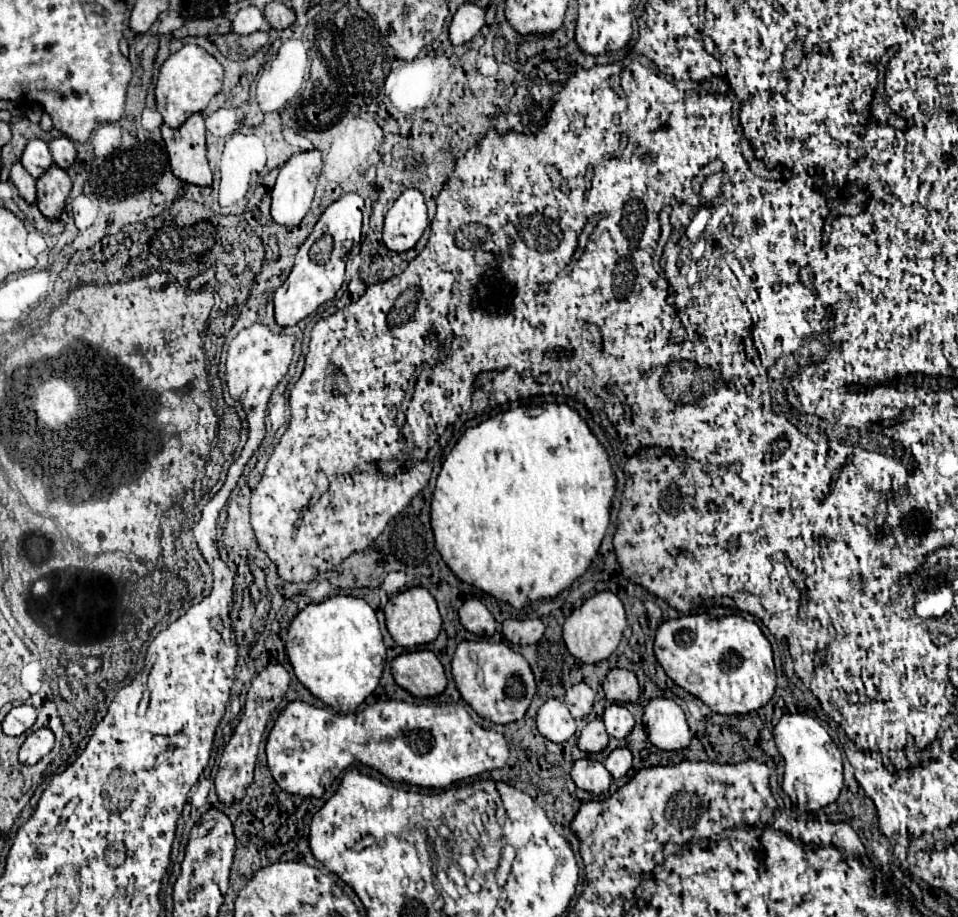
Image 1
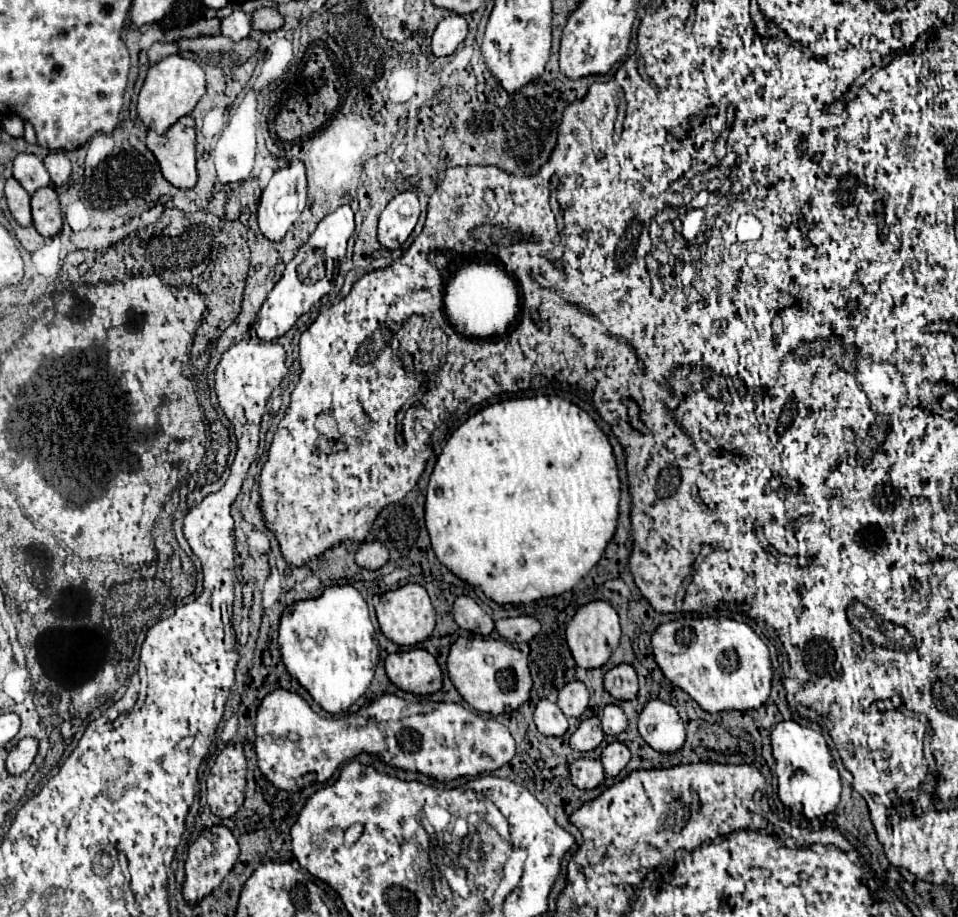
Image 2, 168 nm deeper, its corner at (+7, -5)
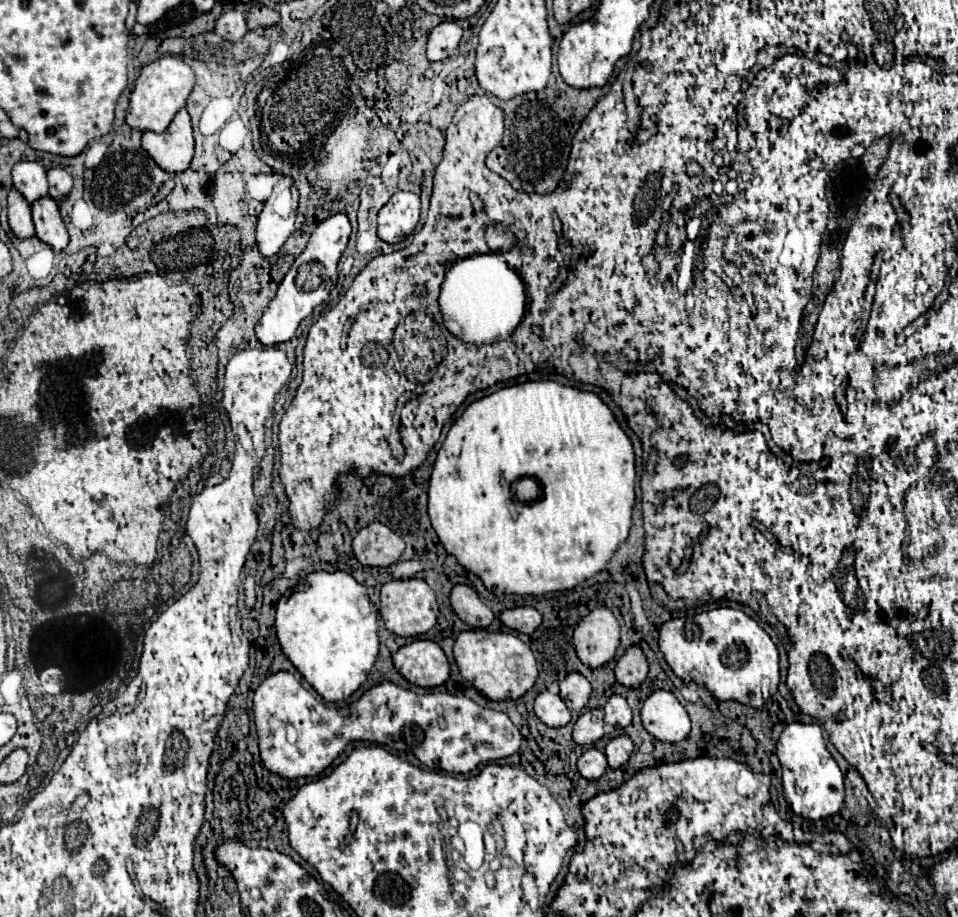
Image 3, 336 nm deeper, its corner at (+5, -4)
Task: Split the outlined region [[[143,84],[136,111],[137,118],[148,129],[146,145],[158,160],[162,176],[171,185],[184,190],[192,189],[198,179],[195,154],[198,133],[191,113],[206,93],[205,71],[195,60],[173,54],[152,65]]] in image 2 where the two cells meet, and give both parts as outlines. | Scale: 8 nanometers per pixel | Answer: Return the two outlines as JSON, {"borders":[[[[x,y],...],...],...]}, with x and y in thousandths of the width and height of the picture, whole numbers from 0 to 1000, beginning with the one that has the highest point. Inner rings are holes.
{"borders":[[[[188,59],[176,60],[159,71],[149,92],[142,115],[143,129],[152,136],[152,141],[166,146],[173,145],[188,128],[199,125],[209,107],[215,101],[215,84],[211,72]]],[[[199,125],[188,128],[173,145],[153,143],[152,158],[165,174],[169,192],[187,206],[200,206],[205,202],[206,147]]]]}

